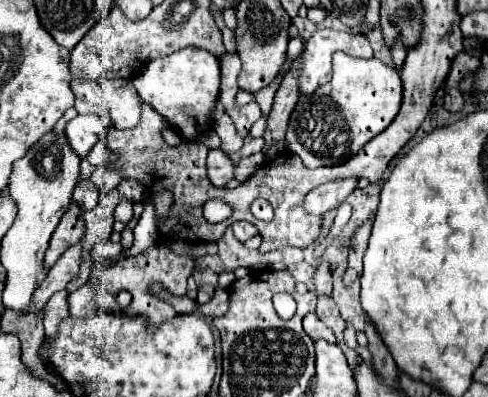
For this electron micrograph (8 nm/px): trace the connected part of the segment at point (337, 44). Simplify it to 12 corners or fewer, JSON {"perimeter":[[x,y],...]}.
{"perimeter":[[318,30],[304,44],[300,92],[332,76],[332,54],[372,58],[366,36]]}

